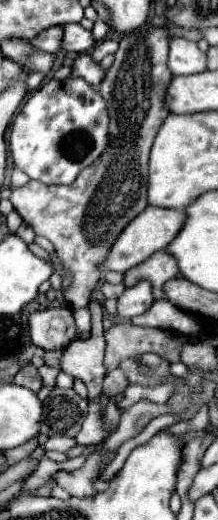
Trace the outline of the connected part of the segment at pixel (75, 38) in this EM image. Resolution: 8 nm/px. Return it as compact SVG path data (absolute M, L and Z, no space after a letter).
M65 24L63 26L63 40L61 40L61 48L67 52L87 52L89 48L93 48L95 40L91 36L89 30L85 30L81 24Z

